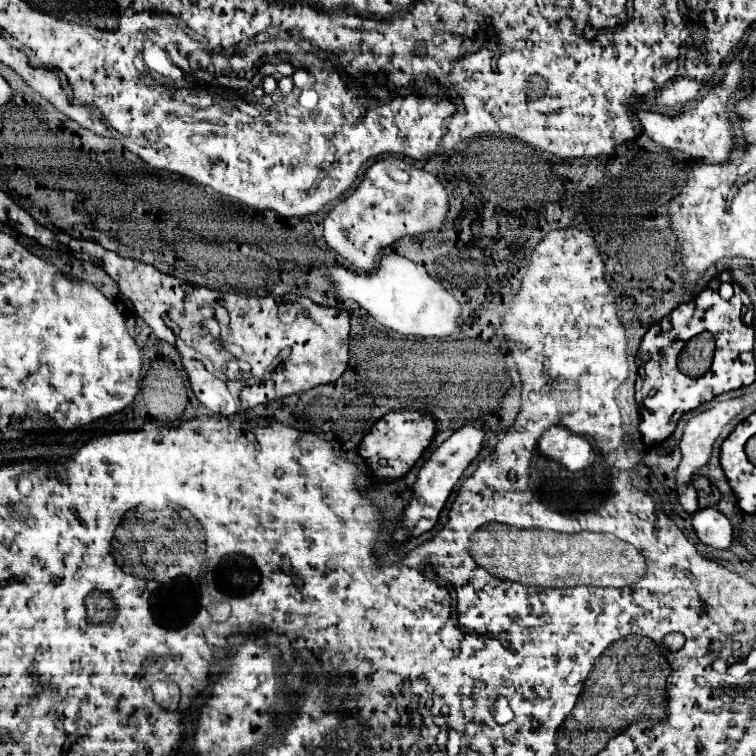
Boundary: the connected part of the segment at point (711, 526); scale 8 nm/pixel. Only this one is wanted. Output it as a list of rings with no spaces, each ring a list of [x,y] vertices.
[[[718,508],[696,510],[692,514],[692,528],[706,546],[726,550],[732,544],[730,520]]]

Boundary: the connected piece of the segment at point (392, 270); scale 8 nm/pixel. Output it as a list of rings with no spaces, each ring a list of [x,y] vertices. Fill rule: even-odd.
[[[396,252],[382,256],[378,268],[372,272],[360,274],[346,266],[328,266],[324,268],[324,274],[328,274],[330,284],[338,296],[358,302],[374,320],[398,334],[444,338],[458,328],[460,304],[456,298],[438,282],[434,282],[424,266],[414,264]]]

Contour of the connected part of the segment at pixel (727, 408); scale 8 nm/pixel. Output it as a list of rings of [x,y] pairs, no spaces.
[[[732,398],[726,402],[718,402],[714,408],[696,414],[682,436],[680,450],[682,462],[680,464],[696,464],[704,466],[710,460],[712,444],[720,436],[722,428],[742,410],[746,408],[746,400]]]

